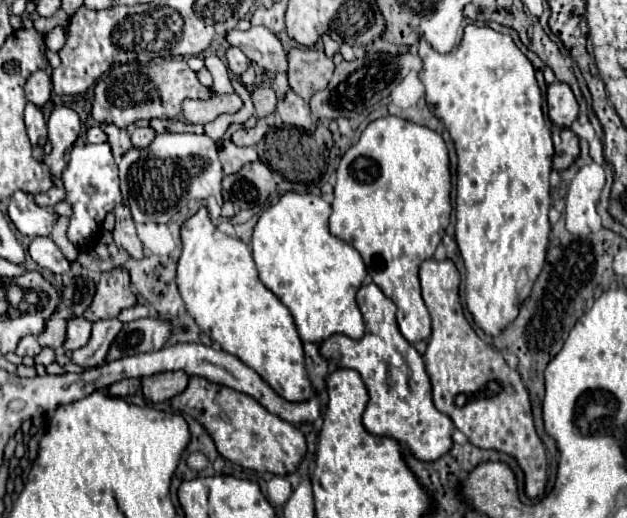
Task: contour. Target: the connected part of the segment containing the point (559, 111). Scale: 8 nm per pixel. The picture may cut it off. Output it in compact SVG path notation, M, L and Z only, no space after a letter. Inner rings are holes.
M555 81L553 85L549 85L547 89L547 107L549 107L549 119L559 125L561 129L571 127L573 121L579 115L579 107L577 101L569 89L569 85Z

